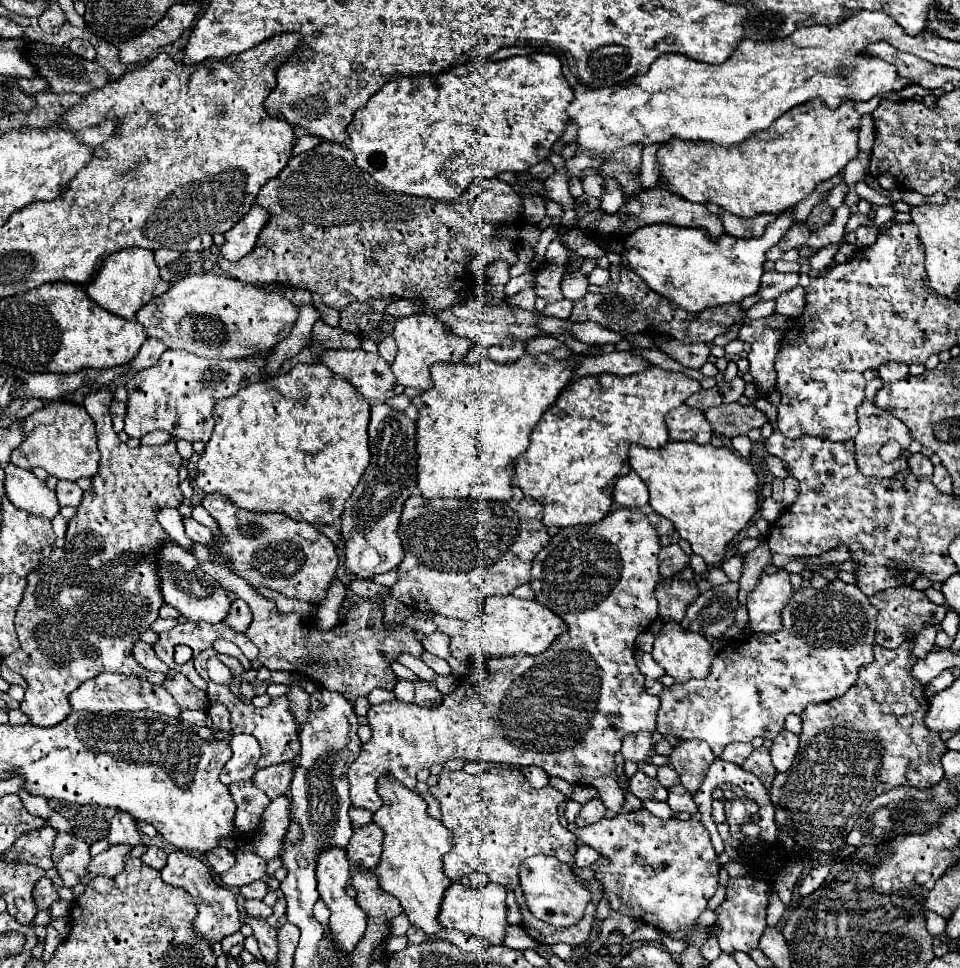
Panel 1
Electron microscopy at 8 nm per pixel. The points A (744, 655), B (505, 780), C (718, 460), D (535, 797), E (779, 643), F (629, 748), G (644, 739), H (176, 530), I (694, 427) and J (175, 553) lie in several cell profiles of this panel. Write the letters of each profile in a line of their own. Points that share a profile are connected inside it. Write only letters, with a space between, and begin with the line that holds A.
A E
B D
C
F G
H
I
J

